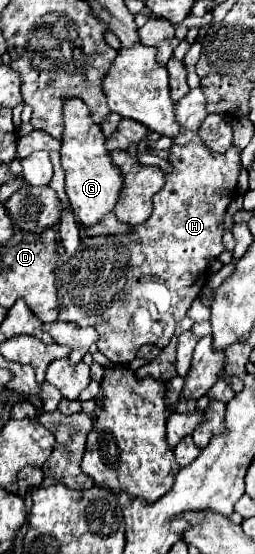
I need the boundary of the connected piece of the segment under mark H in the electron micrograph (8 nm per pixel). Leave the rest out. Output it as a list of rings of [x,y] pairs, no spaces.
[[[191,89],[181,103],[175,105],[175,121],[179,123],[181,131],[173,139],[169,149],[167,161],[173,165],[171,173],[165,173],[165,185],[153,197],[153,211],[149,219],[141,225],[129,227],[123,235],[93,235],[85,237],[73,255],[67,255],[63,245],[57,243],[57,299],[59,299],[59,321],[77,323],[79,327],[93,327],[99,333],[97,347],[99,351],[113,363],[127,365],[135,359],[135,353],[151,343],[163,349],[173,333],[177,323],[187,315],[193,299],[201,293],[207,281],[207,267],[213,257],[219,257],[223,247],[223,215],[227,205],[231,203],[237,187],[239,175],[239,151],[232,145],[225,155],[211,153],[199,139],[197,131],[203,119],[207,117],[205,111],[205,95],[201,89]]]

